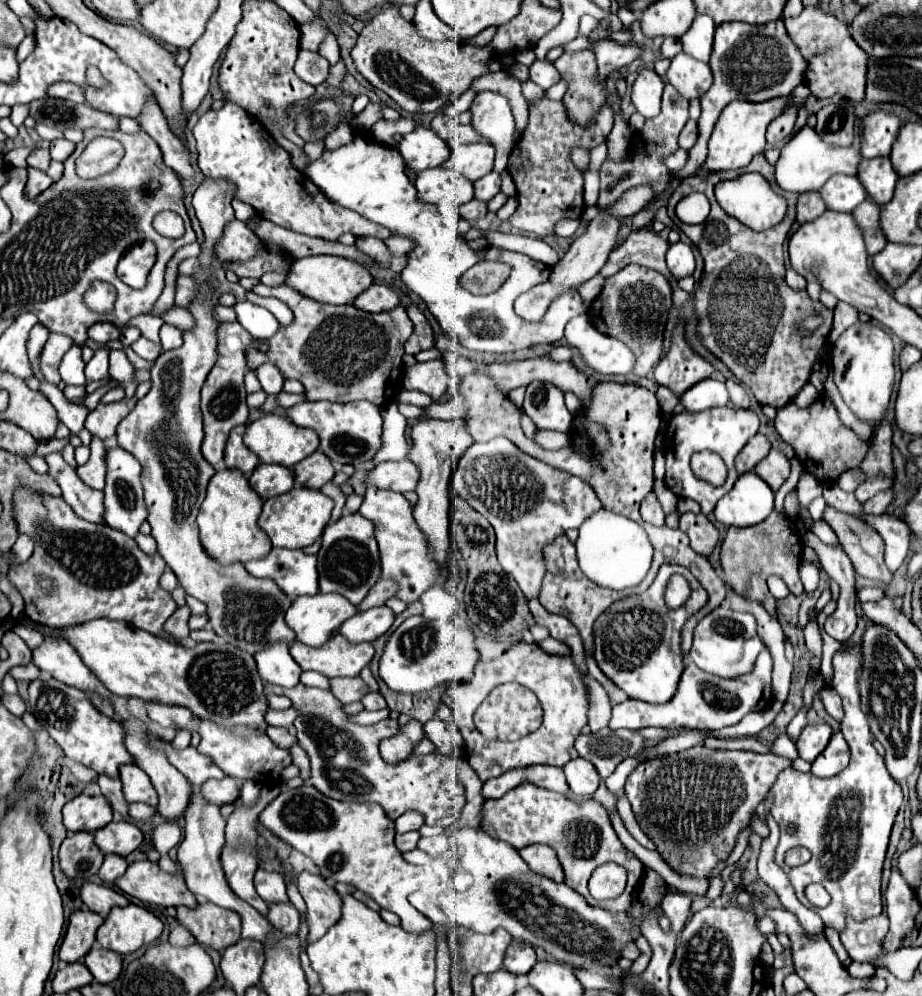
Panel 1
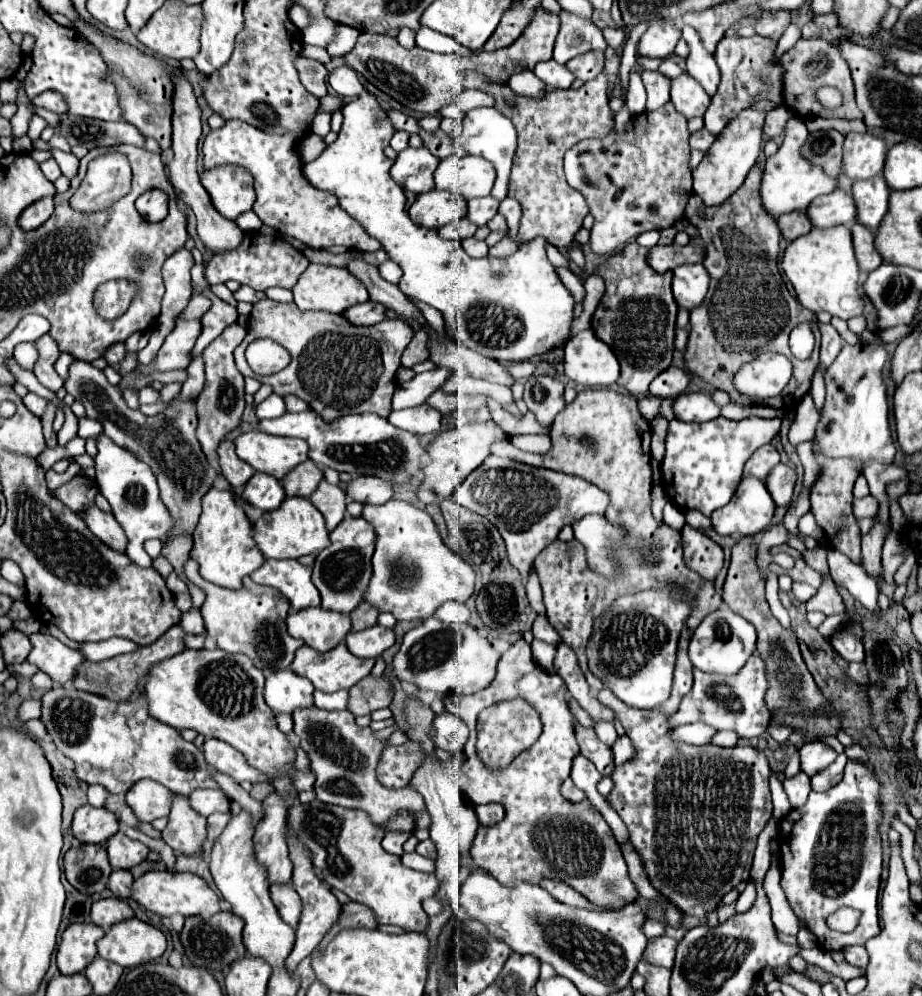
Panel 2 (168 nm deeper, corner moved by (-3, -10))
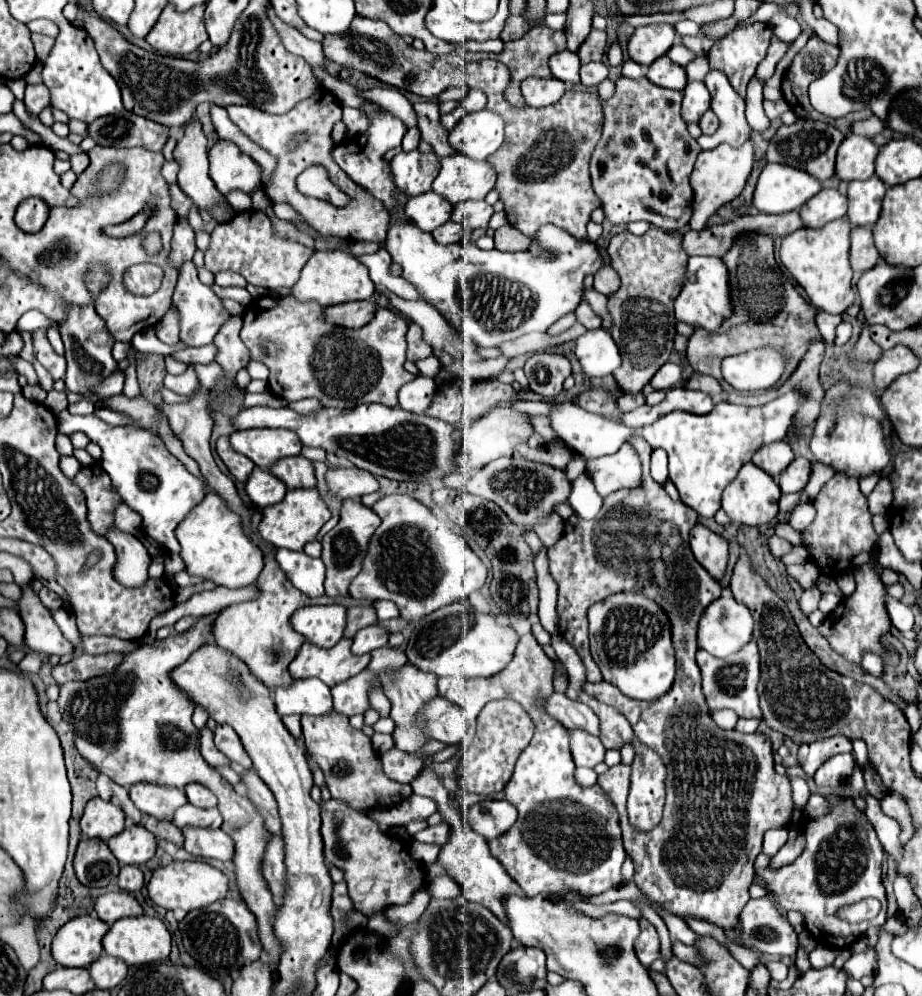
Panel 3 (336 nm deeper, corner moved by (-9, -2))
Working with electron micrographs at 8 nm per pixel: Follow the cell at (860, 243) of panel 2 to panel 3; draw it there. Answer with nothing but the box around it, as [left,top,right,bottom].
[849,228,879,274]

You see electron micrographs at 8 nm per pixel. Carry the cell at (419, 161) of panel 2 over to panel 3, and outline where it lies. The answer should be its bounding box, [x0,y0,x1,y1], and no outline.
[391,150,439,196]

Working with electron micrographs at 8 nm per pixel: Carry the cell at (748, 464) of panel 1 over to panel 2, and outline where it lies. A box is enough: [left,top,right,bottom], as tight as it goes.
[743,444,779,480]

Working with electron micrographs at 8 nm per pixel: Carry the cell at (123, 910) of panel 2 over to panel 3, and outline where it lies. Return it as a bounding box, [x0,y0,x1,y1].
[95,892,143,926]

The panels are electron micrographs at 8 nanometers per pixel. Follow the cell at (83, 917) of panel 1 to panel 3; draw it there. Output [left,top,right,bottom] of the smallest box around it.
[53,916,109,968]

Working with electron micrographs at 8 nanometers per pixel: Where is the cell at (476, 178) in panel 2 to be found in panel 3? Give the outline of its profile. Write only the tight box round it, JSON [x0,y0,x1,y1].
[431,152,495,206]

